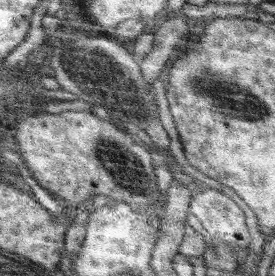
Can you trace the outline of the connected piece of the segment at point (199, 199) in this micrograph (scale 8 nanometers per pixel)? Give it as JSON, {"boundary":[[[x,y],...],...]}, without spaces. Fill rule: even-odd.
{"boundary":[[[206,187],[192,197],[189,212],[201,222],[205,231],[216,241],[223,241],[230,247],[249,247],[250,234],[245,221],[245,214],[237,204],[223,192]]]}

